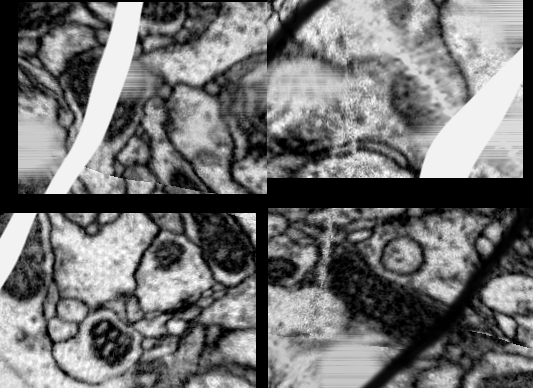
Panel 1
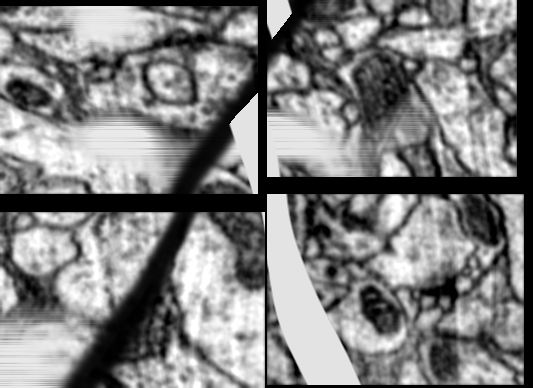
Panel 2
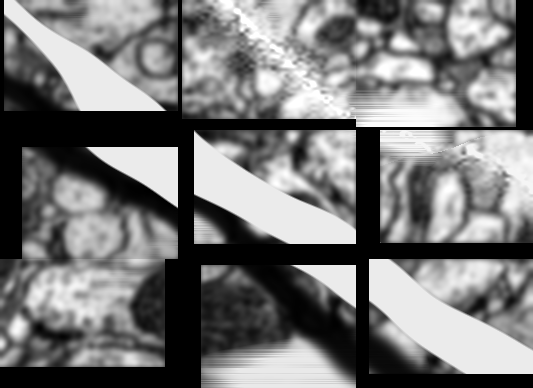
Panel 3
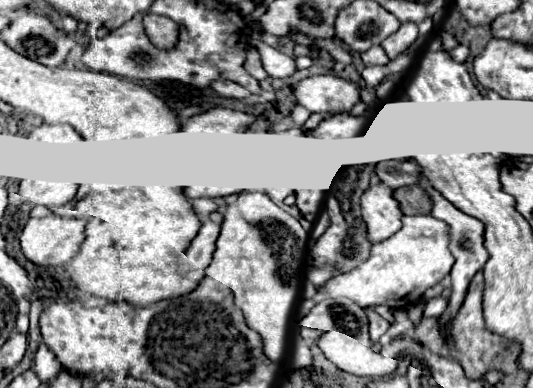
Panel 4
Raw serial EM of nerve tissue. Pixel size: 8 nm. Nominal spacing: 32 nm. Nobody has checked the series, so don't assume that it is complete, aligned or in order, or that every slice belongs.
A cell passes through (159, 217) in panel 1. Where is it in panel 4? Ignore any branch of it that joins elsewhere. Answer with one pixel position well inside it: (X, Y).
(416, 204)

